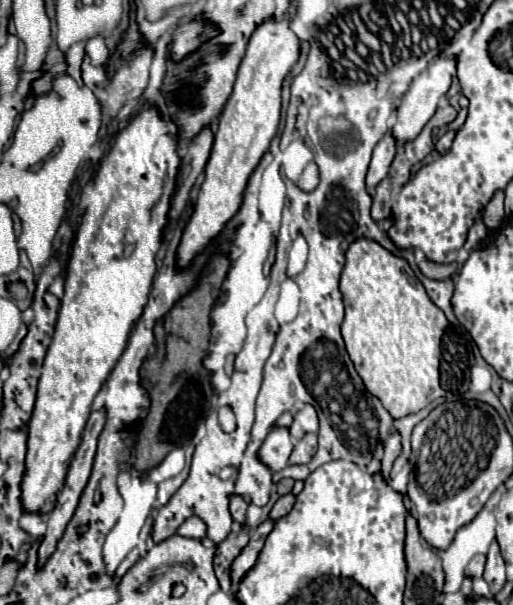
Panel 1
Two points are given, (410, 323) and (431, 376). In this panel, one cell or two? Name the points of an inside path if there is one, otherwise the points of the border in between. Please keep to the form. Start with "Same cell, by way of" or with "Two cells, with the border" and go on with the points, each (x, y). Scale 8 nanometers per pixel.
Same cell, by way of (405, 351), (431, 372)

